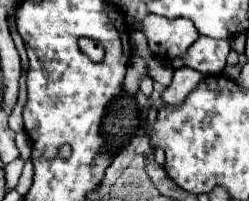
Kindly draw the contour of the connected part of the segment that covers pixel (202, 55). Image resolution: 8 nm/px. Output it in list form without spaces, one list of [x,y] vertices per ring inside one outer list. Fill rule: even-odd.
[[[200,35],[196,43],[184,55],[184,63],[174,63],[174,67],[192,67],[202,75],[218,75],[226,67],[226,57],[230,53],[228,39],[212,39]]]

